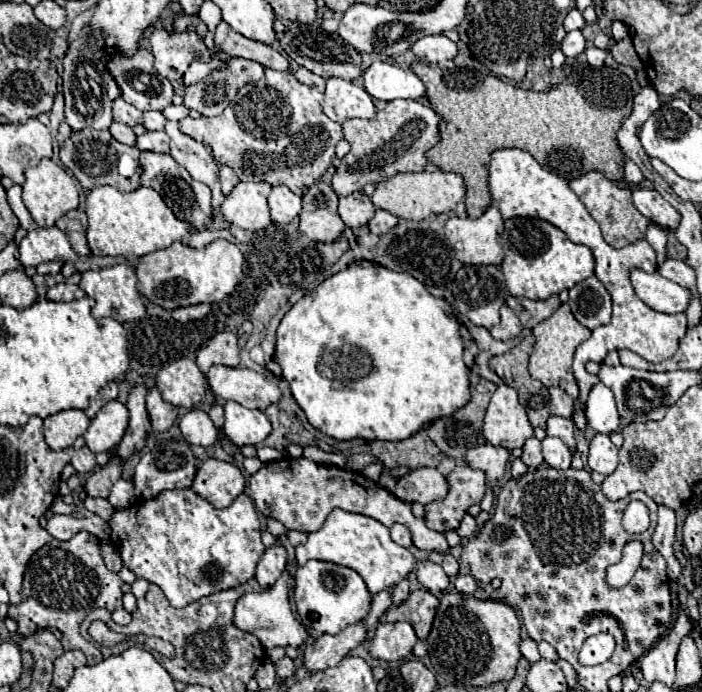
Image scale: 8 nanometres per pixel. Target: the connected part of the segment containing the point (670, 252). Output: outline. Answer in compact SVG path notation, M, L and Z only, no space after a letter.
M663 227L667 232L667 249L666 249L666 258L671 259L685 259L685 247L677 241L675 237L675 231L667 227Z

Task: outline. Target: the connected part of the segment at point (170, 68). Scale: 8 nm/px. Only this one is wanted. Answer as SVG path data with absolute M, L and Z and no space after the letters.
M155 29L149 41L155 57L153 67L169 81L181 79L193 59L201 57L201 61L209 61L209 51L205 43L193 31L167 33L163 29Z

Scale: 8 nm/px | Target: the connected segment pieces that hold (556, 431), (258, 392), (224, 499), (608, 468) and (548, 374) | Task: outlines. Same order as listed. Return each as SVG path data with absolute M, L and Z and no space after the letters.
M549 417L547 421L547 435L559 437L571 451L575 449L575 437L573 437L573 421L565 417Z
M215 365L209 369L209 387L219 399L233 399L247 409L265 411L269 405L279 403L281 391L275 383L251 369L229 369Z
M207 459L197 463L197 475L191 491L201 495L217 509L229 507L245 487L245 479L239 467L219 459Z
M597 433L591 439L589 467L601 475L611 475L617 467L617 459L619 459L619 449L611 443L609 435Z
M561 303L561 307L545 321L541 321L539 325L533 327L533 335L535 335L535 347L529 358L529 373L533 379L541 381L545 387L561 387L565 393L569 393L571 397L579 395L579 387L575 383L573 377L573 355L577 345L581 345L585 339L591 337L591 331L587 327L583 327L571 313L567 303Z

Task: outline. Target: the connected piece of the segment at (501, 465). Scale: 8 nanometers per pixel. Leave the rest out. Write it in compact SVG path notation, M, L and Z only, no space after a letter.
M477 445L471 447L465 453L465 461L471 469L481 469L485 471L489 481L499 481L505 475L507 469L507 461L509 461L509 451L503 447L495 447L495 445Z

